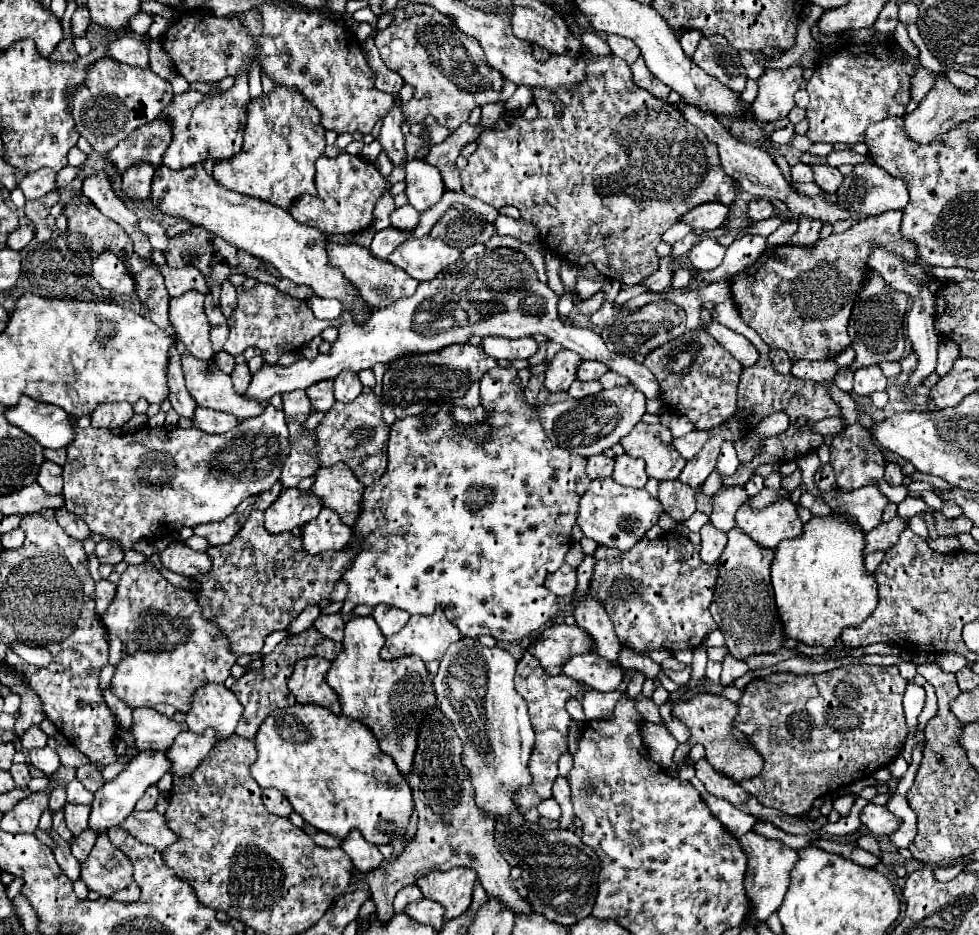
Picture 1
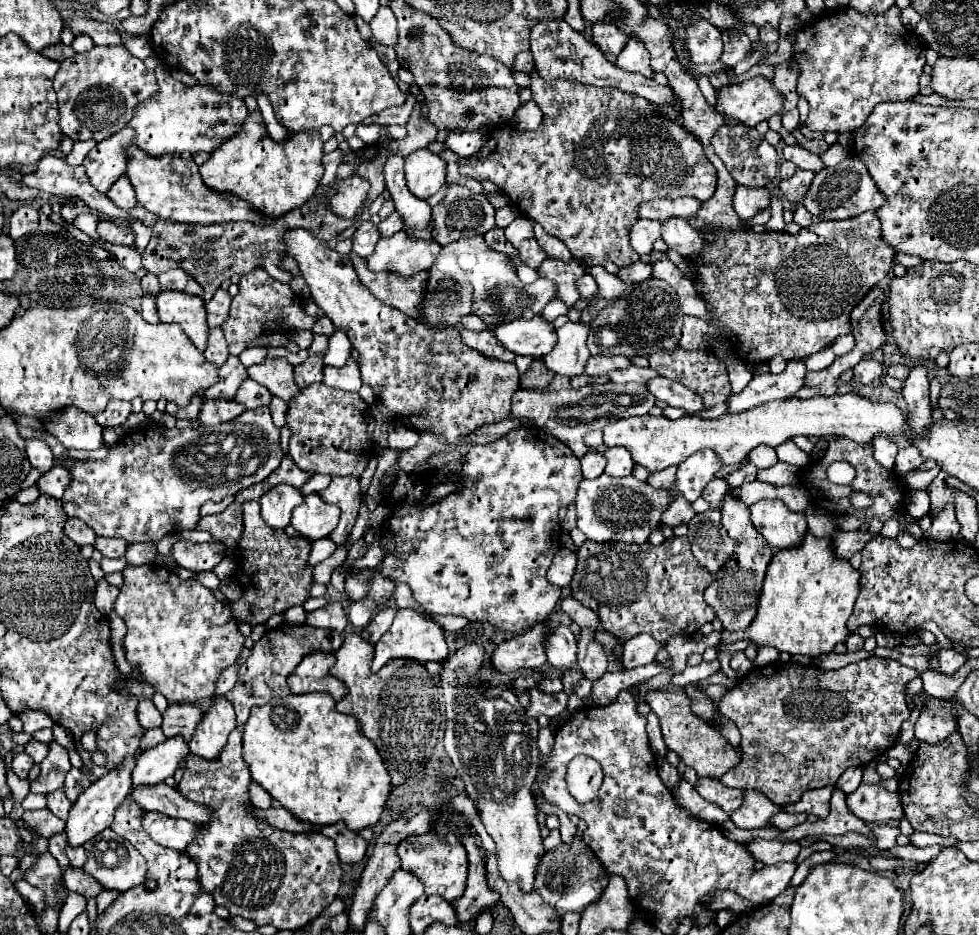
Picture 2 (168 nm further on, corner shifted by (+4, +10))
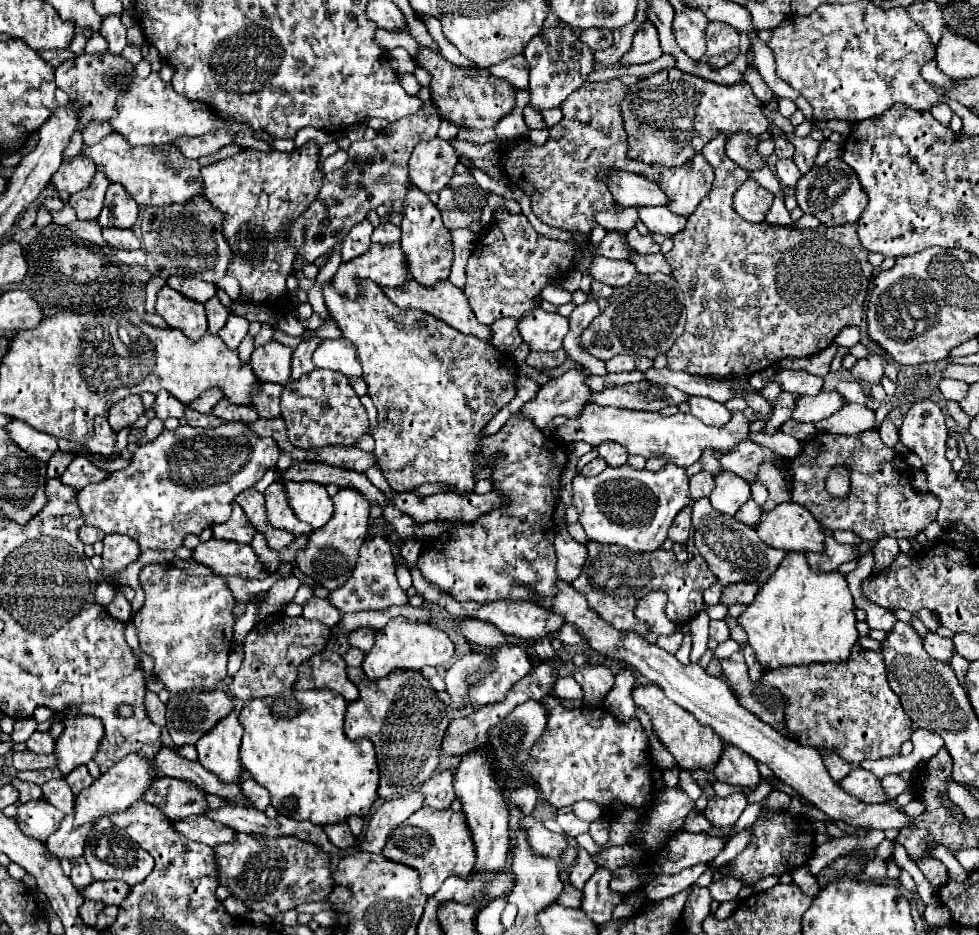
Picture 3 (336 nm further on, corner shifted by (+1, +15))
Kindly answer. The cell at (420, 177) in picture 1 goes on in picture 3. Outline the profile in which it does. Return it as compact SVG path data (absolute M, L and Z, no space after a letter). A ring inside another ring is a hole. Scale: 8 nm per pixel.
M422 141L410 155L410 179L422 193L438 193L448 185L456 163L458 153L448 141Z

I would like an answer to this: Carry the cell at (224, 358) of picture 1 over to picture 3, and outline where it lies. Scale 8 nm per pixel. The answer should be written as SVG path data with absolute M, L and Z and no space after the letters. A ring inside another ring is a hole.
M232 313L232 315L228 317L228 321L226 321L226 325L220 329L218 335L224 339L224 343L226 343L228 347L236 349L236 347L240 345L240 341L244 339L244 335L248 333L246 325L250 325L250 323L246 323L244 317L238 317L238 315Z

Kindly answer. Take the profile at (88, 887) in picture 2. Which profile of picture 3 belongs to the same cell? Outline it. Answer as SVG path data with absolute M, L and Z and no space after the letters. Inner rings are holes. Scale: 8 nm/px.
M92 881L92 885L88 885L80 895L120 907L120 903L130 895L130 887L124 885L124 881Z

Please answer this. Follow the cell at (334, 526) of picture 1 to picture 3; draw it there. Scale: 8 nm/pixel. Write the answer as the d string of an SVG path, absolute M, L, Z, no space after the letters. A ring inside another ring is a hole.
M284 481L284 487L288 503L300 521L312 525L314 529L330 521L334 505L322 485Z

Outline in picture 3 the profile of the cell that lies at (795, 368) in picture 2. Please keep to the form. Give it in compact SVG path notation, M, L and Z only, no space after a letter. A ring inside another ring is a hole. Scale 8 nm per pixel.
M800 369L800 371L780 371L780 373L776 373L774 381L780 381L784 391L802 393L802 395L816 395L816 393L822 391L822 385L824 385L824 377L812 375L804 369Z

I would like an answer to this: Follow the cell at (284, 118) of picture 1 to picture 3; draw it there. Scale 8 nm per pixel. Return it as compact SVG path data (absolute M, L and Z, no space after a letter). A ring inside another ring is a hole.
M308 143L292 153L246 149L200 169L202 195L224 215L222 233L232 249L228 275L238 279L242 295L252 297L252 303L273 299L275 305L284 295L284 307L288 306L286 277L296 257L296 249L288 243L288 231L290 223L308 209L320 191L322 173L318 161L318 145Z

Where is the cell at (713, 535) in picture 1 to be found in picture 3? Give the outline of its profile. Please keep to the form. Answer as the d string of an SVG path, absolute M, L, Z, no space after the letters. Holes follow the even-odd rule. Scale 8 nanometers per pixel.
M702 497L692 505L692 525L694 543L700 549L702 557L706 559L710 571L718 577L722 585L748 581L764 585L786 557L784 551L776 551L764 545L764 541L760 541L758 533L752 527L738 523L732 515L722 515L720 511L712 509L708 497Z

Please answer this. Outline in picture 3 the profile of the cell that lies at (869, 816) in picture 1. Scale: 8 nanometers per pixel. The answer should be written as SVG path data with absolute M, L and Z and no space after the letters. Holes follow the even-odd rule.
M852 769L852 773L848 773L840 781L840 787L864 803L884 803L886 801L880 779L866 769Z

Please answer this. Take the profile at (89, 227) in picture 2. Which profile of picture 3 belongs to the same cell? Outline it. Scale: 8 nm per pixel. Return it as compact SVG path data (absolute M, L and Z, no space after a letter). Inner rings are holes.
M62 207L60 211L48 211L48 213L52 215L52 221L58 223L58 225L68 225L68 223L72 223L76 219L76 215L68 207Z

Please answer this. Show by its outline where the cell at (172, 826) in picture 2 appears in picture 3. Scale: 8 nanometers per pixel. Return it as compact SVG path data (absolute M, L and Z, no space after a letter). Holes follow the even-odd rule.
M186 817L176 823L176 831L192 841L204 843L208 847L218 847L222 843L232 843L236 839L236 829L220 825L208 817Z

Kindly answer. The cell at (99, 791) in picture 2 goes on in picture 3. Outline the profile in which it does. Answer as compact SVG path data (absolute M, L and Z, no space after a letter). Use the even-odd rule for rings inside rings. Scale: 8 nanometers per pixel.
M64 817L62 825L58 827L56 833L52 833L48 837L48 841L44 843L46 845L46 851L48 855L56 857L56 859L76 859L76 857L82 857L82 851L84 851L84 841L90 833L94 825L82 825L80 829L74 829L72 825L72 817Z

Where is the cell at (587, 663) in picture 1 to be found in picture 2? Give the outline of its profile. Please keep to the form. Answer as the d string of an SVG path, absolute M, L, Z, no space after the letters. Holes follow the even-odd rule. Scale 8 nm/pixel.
M557 626L553 634L549 636L545 650L547 650L549 664L553 664L555 668L567 670L577 662L575 660L575 636L569 630L569 626Z

